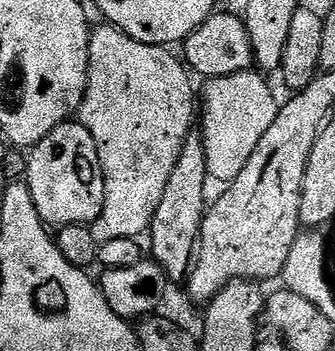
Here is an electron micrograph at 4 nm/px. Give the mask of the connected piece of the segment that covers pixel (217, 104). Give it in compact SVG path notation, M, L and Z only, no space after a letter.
M254 70L232 75L211 77L202 88L202 135L206 150L209 177L221 184L228 184L242 172L246 162L257 149L263 134L273 125L279 112L276 100L267 80Z

